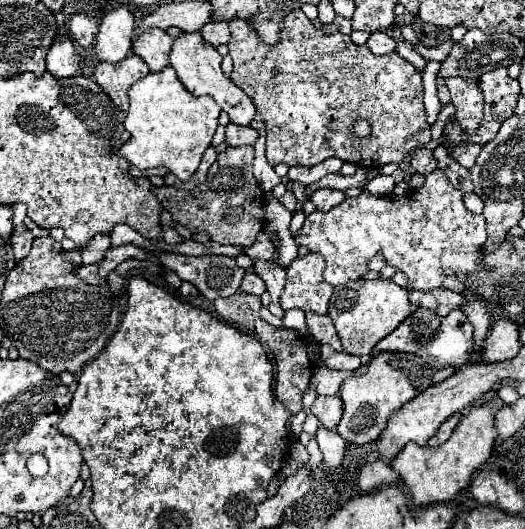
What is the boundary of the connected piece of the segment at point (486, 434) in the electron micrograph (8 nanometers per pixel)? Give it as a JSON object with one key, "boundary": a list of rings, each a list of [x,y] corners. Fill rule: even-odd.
{"boundary":[[[497,395],[493,399],[485,399],[481,405],[471,405],[469,411],[463,413],[453,435],[439,447],[419,447],[417,443],[405,445],[405,449],[391,461],[391,467],[397,469],[415,505],[449,503],[459,491],[469,487],[471,475],[491,457],[497,437],[493,419],[503,405],[505,403]]]}

